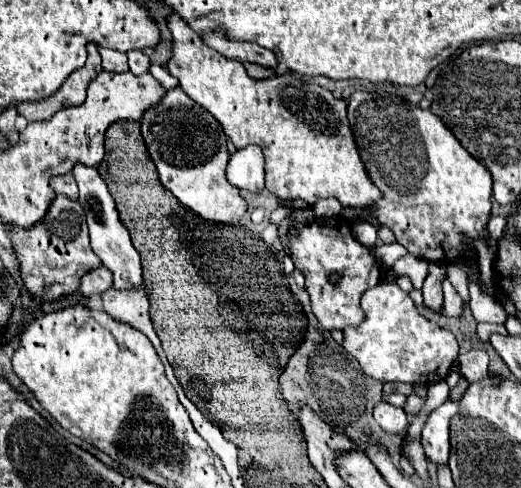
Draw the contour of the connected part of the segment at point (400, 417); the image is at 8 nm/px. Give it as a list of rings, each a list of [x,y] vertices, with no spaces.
[[[381,401],[381,403],[375,405],[373,417],[375,417],[375,421],[381,425],[381,429],[387,431],[387,433],[401,433],[401,431],[407,427],[405,411],[403,411],[401,407],[389,405],[389,403],[385,403],[385,401]]]

